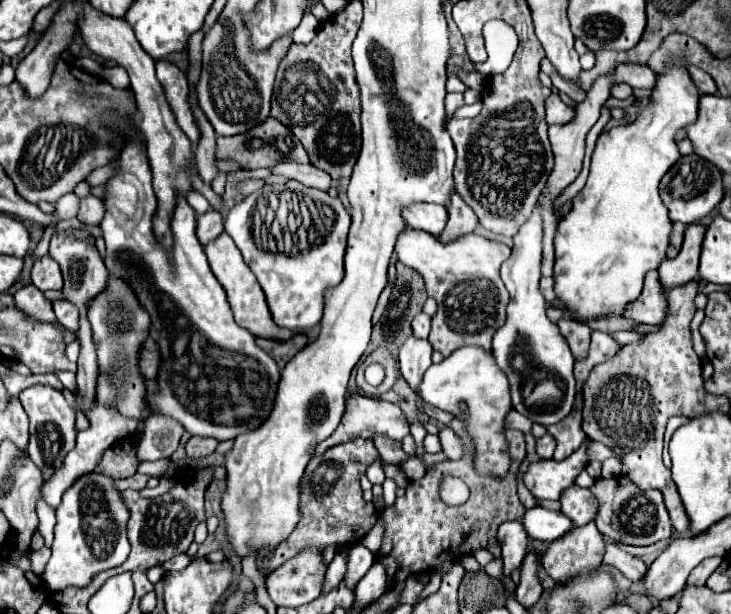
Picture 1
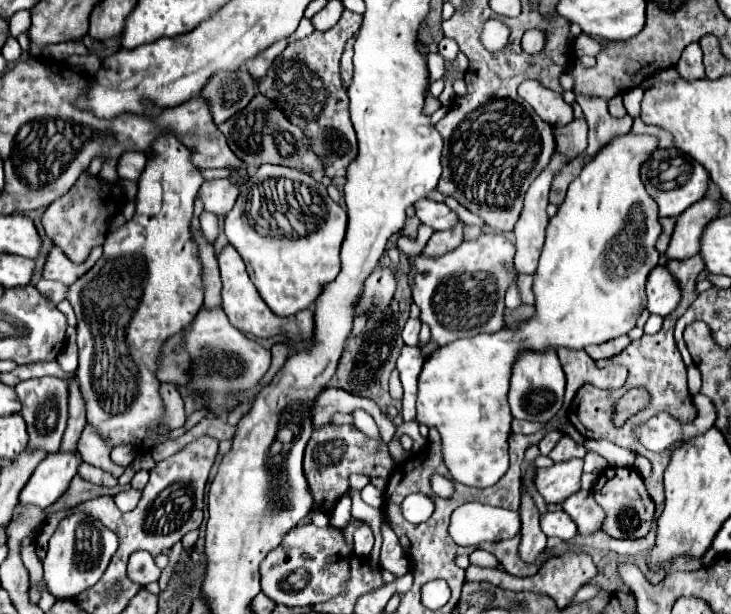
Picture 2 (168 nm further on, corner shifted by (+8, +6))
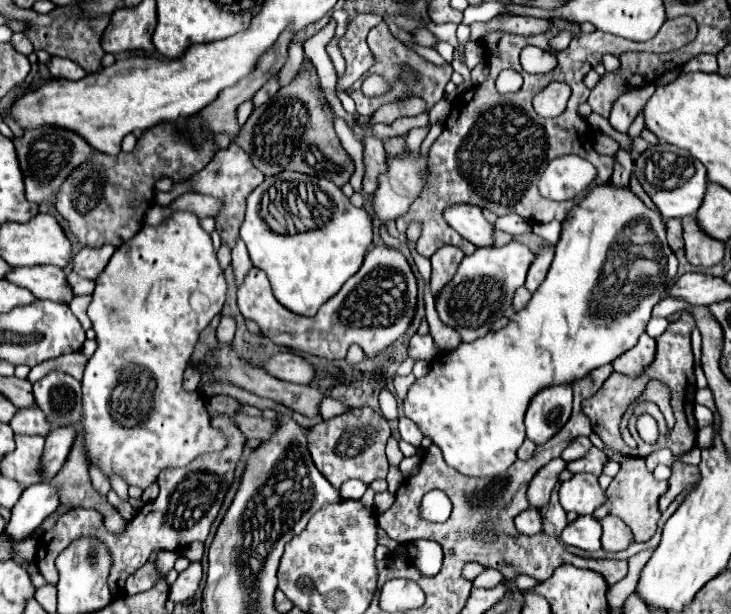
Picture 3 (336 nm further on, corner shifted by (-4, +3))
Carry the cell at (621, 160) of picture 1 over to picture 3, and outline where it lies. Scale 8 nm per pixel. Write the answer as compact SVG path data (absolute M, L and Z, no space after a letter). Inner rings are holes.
M610 183L594 185L584 201L580 201L562 223L552 267L544 283L532 295L530 303L510 317L506 329L488 333L472 343L462 343L450 353L438 355L434 359L434 367L430 367L430 373L416 379L408 389L404 399L404 415L442 449L442 457L452 469L468 477L494 477L504 473L516 461L516 451L526 439L524 411L528 409L528 403L536 391L554 387L556 383L572 385L590 371L612 363L638 343L638 337L646 331L654 305L666 297L666 283L650 291L648 285L638 285L638 291L634 287L634 293L602 293L602 271L608 249L618 231L622 231L634 219L646 219L650 223L666 255L666 283L672 285L678 272L678 259L667 243L666 227L661 215L650 211L630 189L620 189Z

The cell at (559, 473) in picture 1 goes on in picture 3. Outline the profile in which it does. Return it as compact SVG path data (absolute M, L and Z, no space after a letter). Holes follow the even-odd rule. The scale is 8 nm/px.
M588 473L574 475L570 481L564 481L560 487L560 503L566 511L578 515L590 515L600 505L604 505L606 491L598 485L598 479Z

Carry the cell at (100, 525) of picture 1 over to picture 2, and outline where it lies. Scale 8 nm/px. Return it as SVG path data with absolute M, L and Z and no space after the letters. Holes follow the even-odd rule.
M86 512L68 514L52 534L48 542L48 552L44 558L44 580L48 590L58 598L74 598L86 588L94 586L108 562L112 560L118 548L118 536L110 528L104 528L96 518L86 516Z

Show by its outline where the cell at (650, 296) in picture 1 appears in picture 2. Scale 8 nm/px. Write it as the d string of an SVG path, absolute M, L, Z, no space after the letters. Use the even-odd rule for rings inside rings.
M656 266L648 274L646 296L648 296L646 310L658 316L668 316L680 302L680 288L664 266Z

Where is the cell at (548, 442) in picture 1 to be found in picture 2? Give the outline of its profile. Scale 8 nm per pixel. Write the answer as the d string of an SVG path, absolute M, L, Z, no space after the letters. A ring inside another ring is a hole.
M552 430L552 432L548 432L542 440L540 440L540 444L538 444L538 448L540 448L540 454L548 454L554 446L556 446L556 442L562 438L562 432L560 430Z

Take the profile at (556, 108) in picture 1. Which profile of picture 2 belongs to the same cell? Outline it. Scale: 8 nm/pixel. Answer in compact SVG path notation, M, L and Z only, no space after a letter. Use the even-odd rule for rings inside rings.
M526 80L520 84L518 94L536 110L536 114L548 122L550 126L556 124L568 124L572 116L572 106L562 100L562 96L554 90L544 88L536 80Z

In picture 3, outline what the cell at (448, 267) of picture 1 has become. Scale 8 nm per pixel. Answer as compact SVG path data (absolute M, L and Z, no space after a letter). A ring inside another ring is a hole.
M512 241L504 247L476 249L474 255L462 259L454 279L436 297L440 319L456 329L466 343L484 337L490 331L490 325L500 319L504 311L508 311L508 307L512 305L514 291L524 285L528 267L532 265L534 257L536 255L518 241Z

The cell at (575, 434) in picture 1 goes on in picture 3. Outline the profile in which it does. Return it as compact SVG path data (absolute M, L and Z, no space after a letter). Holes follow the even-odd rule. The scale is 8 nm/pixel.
M592 447L586 457L568 463L568 471L570 473L592 473L592 475L600 477L602 475L602 467L606 465L606 461L608 461L608 457L600 449Z

